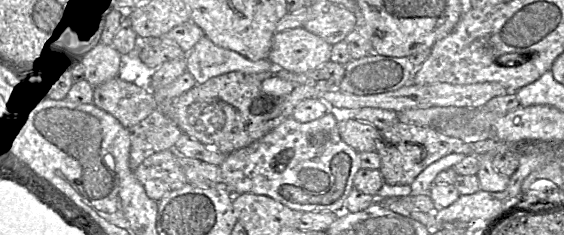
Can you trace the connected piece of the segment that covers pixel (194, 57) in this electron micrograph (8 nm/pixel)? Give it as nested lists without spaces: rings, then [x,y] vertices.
[[[203,36],[186,56],[186,71],[202,84],[228,72],[264,73],[276,69],[268,59],[252,61],[241,54],[215,45]]]

